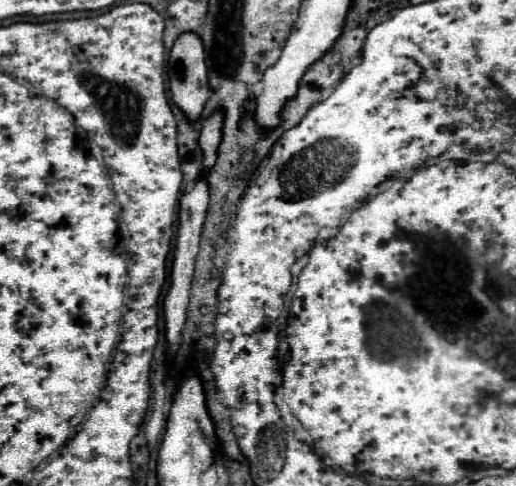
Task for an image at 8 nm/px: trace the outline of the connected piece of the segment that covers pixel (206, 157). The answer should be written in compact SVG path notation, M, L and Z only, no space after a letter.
M215 112L211 118L207 118L207 120L203 122L199 146L201 146L201 150L203 150L203 166L205 166L205 170L209 170L209 168L215 164L217 146L219 146L219 142L221 142L221 126L223 126L223 116L221 116L221 112Z

